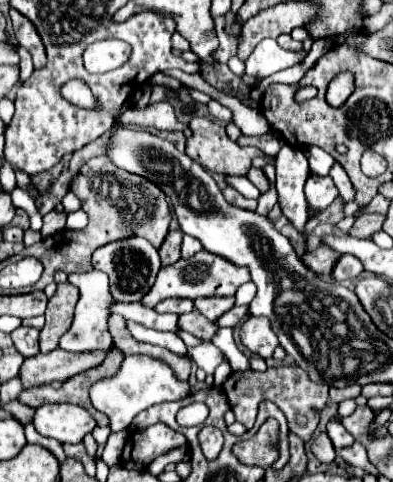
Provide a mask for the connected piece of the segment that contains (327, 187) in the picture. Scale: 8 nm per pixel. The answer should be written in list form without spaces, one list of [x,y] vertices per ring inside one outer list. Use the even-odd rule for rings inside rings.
[[[309,175],[307,183],[305,183],[305,195],[307,195],[309,207],[327,209],[337,199],[339,193],[337,193],[337,187],[329,175],[325,175],[325,177]]]

